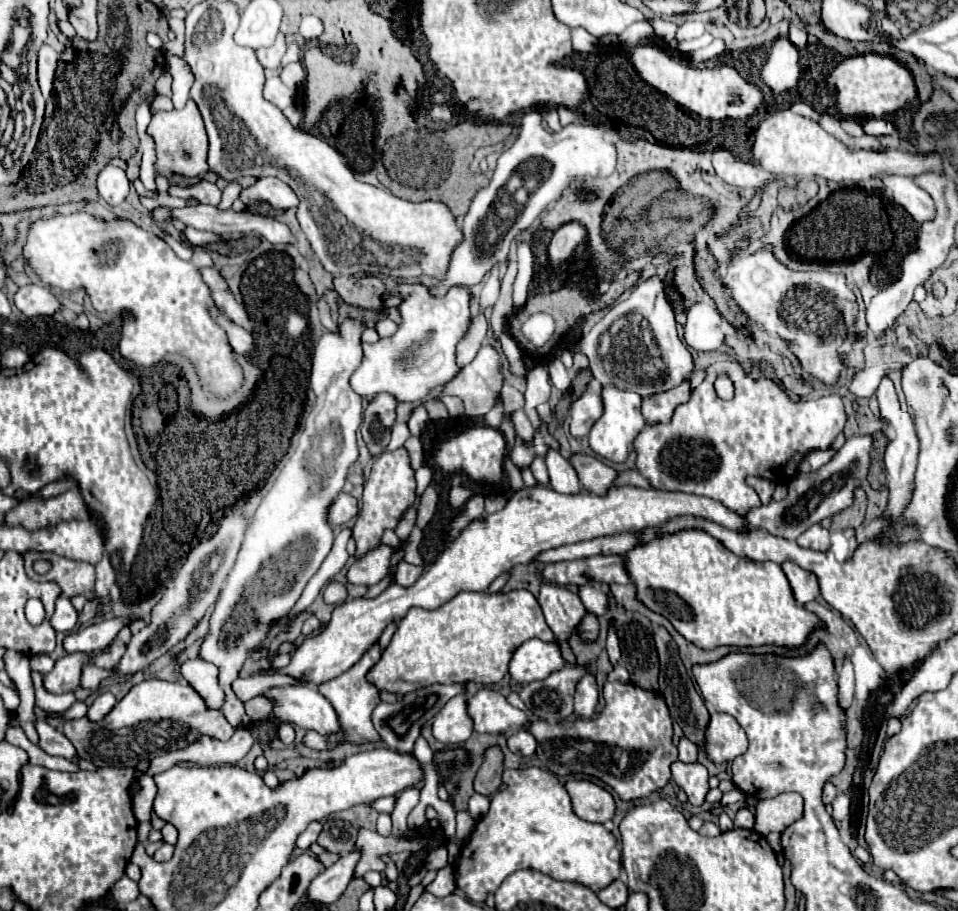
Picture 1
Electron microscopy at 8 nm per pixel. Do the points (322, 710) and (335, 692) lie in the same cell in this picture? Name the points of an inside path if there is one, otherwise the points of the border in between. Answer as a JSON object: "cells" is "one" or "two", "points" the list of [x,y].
{"cells":"two","points":[[307,730],[316,731],[316,733],[323,736],[342,732],[342,724],[338,714],[335,712],[330,701],[318,691],[318,686]]}

